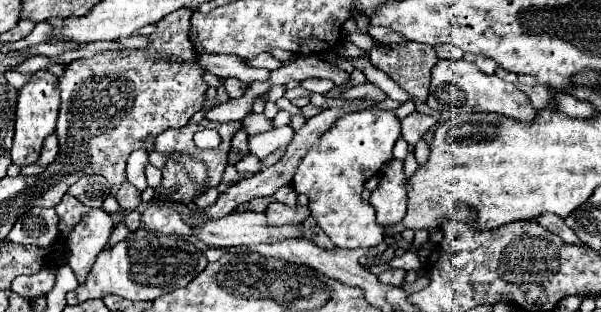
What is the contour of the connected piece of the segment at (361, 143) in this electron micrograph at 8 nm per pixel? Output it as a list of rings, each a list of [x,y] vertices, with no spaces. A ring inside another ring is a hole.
[[[365,109],[343,115],[303,157],[293,177],[297,193],[309,197],[311,215],[337,247],[375,247],[383,241],[383,227],[375,219],[371,203],[363,201],[363,185],[393,159],[393,145],[401,135],[401,123],[393,111]]]

